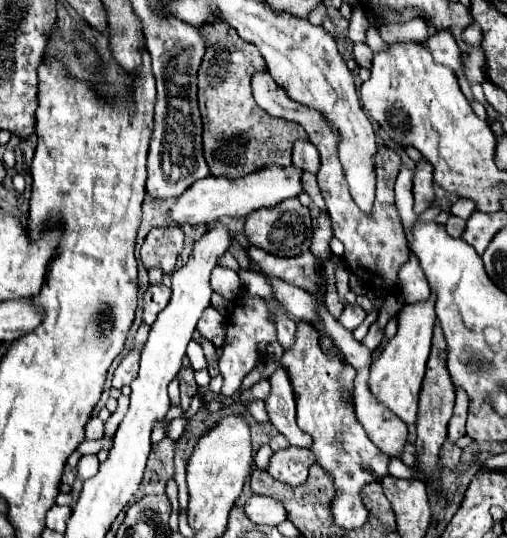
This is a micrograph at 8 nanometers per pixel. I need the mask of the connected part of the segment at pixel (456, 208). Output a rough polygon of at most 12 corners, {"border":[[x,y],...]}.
{"border":[[457,199],[451,213],[463,219],[475,211],[469,199]]}

